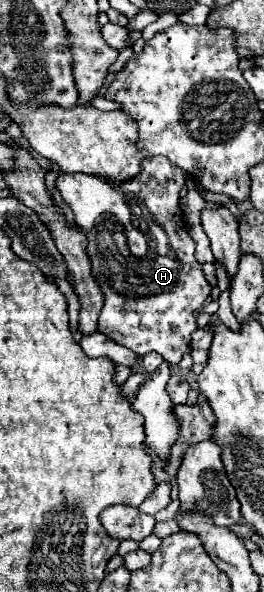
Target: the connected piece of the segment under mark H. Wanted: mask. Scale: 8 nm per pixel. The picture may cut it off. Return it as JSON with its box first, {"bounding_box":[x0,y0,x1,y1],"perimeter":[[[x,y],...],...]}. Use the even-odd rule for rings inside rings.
{"bounding_box":[56,156,212,366],"perimeter":[[[160,156],[146,158],[142,162],[140,174],[134,180],[124,180],[122,184],[110,184],[110,180],[102,180],[100,176],[86,176],[84,172],[62,172],[56,178],[56,190],[60,192],[62,200],[72,208],[76,226],[88,238],[88,256],[94,280],[98,280],[100,288],[106,288],[102,312],[98,318],[98,332],[110,336],[110,340],[118,344],[124,344],[138,356],[158,352],[172,366],[176,366],[180,358],[188,352],[190,336],[198,328],[194,312],[204,304],[204,300],[212,292],[212,286],[204,278],[202,264],[194,256],[196,242],[184,228],[180,208],[180,190],[184,188],[186,172],[182,172],[182,168],[170,164],[170,160]],[[152,224],[158,224],[168,236],[168,248],[164,254],[158,254],[156,250]]]}

